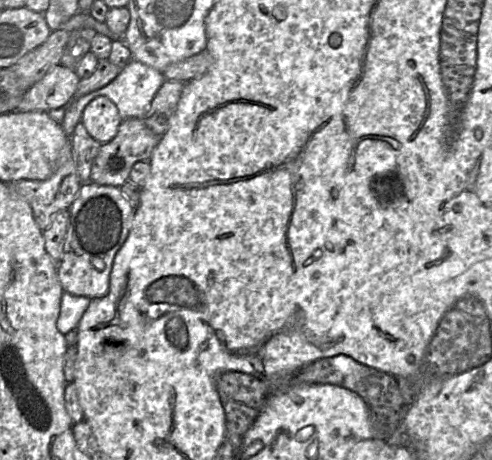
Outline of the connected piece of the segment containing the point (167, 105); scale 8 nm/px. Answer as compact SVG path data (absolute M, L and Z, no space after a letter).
M165 80L158 89L143 118L145 124L154 134L162 136L169 128L184 85L185 82L179 80Z

